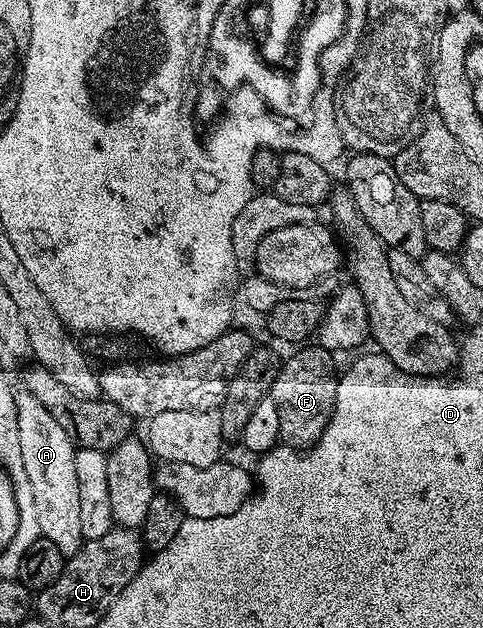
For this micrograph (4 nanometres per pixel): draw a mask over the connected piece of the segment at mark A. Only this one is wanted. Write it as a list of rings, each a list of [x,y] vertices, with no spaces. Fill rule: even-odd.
[[[29,391],[16,393],[18,410],[17,440],[22,447],[23,467],[31,482],[32,497],[38,510],[39,530],[66,558],[79,551],[86,538],[83,534],[83,521],[79,515],[79,474],[75,474],[75,454],[77,448],[73,440],[51,418],[47,406],[39,402]]]

